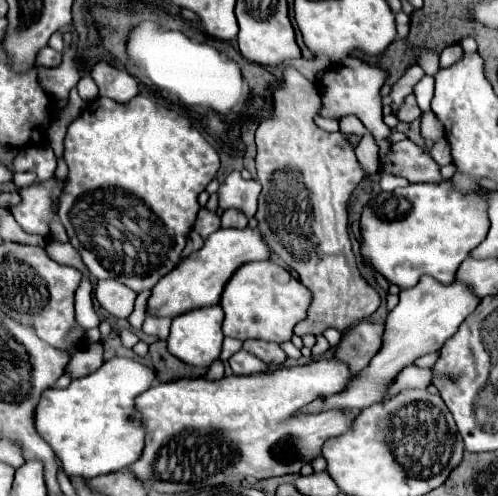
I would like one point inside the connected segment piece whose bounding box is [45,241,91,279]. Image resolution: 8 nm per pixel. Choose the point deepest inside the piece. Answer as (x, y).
(64, 253)

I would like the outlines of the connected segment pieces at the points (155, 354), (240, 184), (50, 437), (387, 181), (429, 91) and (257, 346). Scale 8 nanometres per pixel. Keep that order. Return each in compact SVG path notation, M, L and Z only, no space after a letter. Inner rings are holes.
M157 340L151 344L149 348L151 360L155 364L155 370L159 374L161 382L169 382L175 378L185 378L185 362L177 360L173 354L169 354L167 350L167 342L165 340Z
M233 172L225 178L225 182L219 186L219 208L239 208L249 218L255 216L258 208L258 198L261 192L261 184L255 180L243 180L239 172Z
M111 358L105 360L103 366L95 372L91 372L85 378L77 378L69 384L65 390L47 388L41 396L41 402L37 406L35 426L39 434L47 440L47 444L53 448L53 452L61 458L63 468L67 476L83 476L83 478L95 478L101 474L117 472L127 466L131 466L143 452L145 440L143 440L143 418L139 416L135 408L135 398L149 390L153 384L157 384L157 374L153 368L129 360L129 358Z
M379 172L379 174L381 174L381 188L383 188L385 192L393 192L395 188L409 184L409 182L407 182L405 178L401 178L401 176L391 176L391 174L385 174L385 172Z
M425 76L417 86L415 86L415 96L417 96L417 104L423 112L429 110L429 102L433 98L433 78Z
M245 340L243 350L261 358L267 366L281 366L285 362L285 352L277 344L269 344L265 340Z

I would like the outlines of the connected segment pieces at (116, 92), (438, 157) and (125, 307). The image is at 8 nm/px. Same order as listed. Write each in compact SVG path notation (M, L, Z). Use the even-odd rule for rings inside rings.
M99 62L93 68L91 78L95 80L95 84L99 88L99 96L107 96L117 102L129 102L139 92L137 80L133 76L129 76L125 70L117 70L105 62Z
M439 138L433 148L429 150L431 158L439 164L439 166L447 166L447 164L453 164L453 156L449 152L449 142L445 138Z
M99 280L95 296L109 314L117 318L129 318L129 314L133 312L137 292L133 292L131 288L125 288L117 280Z

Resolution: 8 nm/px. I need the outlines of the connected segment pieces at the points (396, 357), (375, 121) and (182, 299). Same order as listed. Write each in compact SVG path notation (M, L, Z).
M423 276L417 286L405 288L399 294L399 304L389 312L389 318L385 322L385 334L383 334L383 346L379 354L371 360L371 364L361 370L347 386L345 392L329 398L319 398L307 408L305 412L323 412L323 410L333 410L333 408L367 408L381 400L385 396L385 388L393 382L393 378L405 368L415 362L415 358L437 352L461 326L461 322L477 308L481 298L469 290L467 284L463 282L453 282L449 286Z
M361 62L359 66L351 68L351 66L331 66L323 78L319 80L319 94L321 94L321 110L319 116L323 118L331 118L333 114L353 114L357 116L363 126L375 136L377 144L379 144L379 154L387 154L389 152L389 128L383 122L383 102L381 102L381 86L387 80L387 70L381 66L373 66L367 62Z
M249 226L243 230L221 228L205 240L205 246L199 252L193 252L175 270L171 270L165 278L157 282L147 304L147 312L155 316L173 318L193 308L219 304L225 284L229 282L229 278L239 266L253 262L253 260L269 260L269 258L271 258L271 248L265 244L257 228L249 228Z

